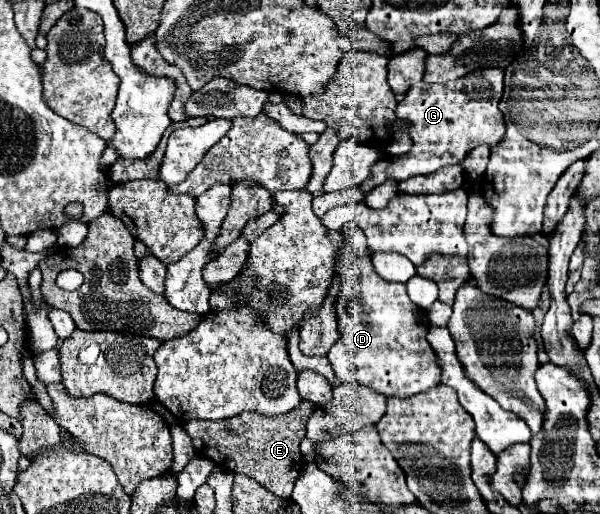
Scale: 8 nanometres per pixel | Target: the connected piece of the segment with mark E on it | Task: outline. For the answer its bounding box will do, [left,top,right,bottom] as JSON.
[184,400,314,498]

